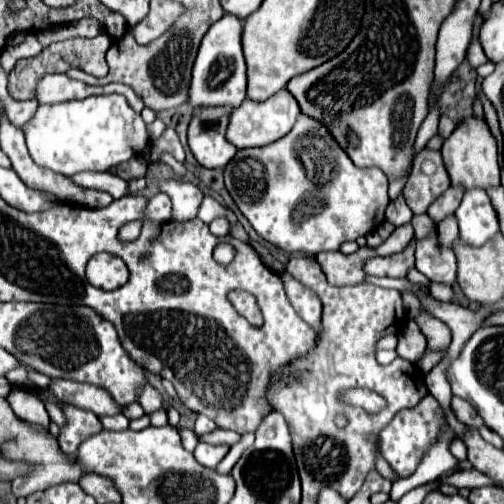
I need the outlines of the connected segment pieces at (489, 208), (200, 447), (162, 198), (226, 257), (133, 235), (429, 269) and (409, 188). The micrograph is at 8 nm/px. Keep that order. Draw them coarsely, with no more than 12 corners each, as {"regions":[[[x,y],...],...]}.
{"regions":[[[484,189],[464,193],[460,241],[480,247],[500,233]],[[198,443],[194,457],[204,467],[216,467],[228,445]],[[154,195],[145,209],[146,219],[166,223],[172,219],[168,195]],[[221,242],[213,256],[220,265],[228,265],[234,259],[235,250]],[[141,220],[121,227],[122,241],[133,241],[140,235]],[[436,235],[416,243],[416,269],[430,281],[456,281],[454,251]],[[422,149],[404,187],[422,215],[448,187],[440,151]]]}

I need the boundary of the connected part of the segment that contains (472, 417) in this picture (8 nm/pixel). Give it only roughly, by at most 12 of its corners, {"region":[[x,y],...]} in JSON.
{"region":[[452,399],[452,411],[460,423],[480,429],[482,417],[470,403]]}

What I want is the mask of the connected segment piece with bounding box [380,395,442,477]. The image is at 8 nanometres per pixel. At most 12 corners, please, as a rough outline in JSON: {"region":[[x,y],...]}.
{"region":[[432,395],[382,431],[382,457],[410,477],[442,413]]}

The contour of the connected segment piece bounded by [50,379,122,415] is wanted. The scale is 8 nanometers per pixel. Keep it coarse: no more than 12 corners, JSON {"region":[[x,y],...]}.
{"region":[[54,379],[50,391],[96,415],[122,409],[104,387]]}

